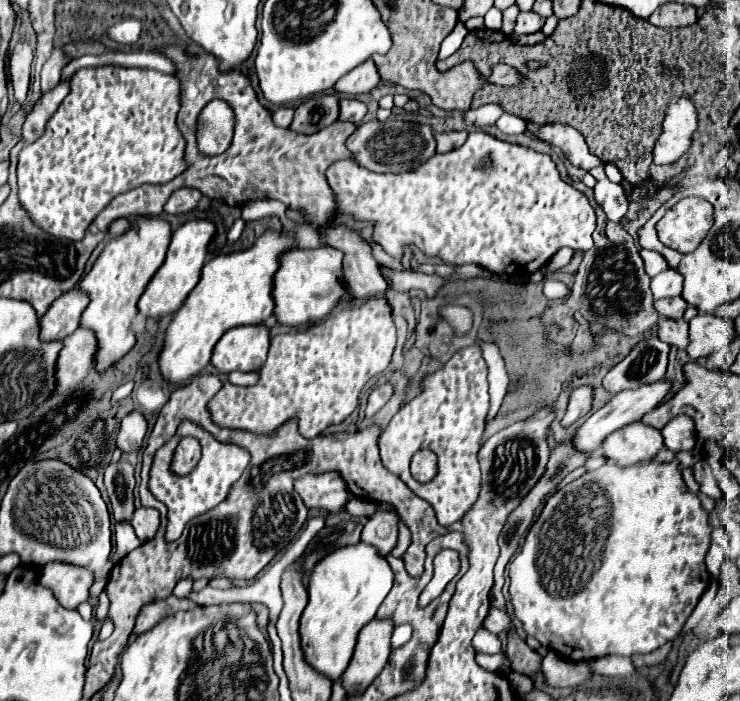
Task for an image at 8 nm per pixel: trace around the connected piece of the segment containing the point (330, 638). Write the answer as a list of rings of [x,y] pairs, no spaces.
[[[363,542],[339,548],[321,560],[321,564],[313,568],[313,580],[309,580],[309,604],[303,610],[299,628],[307,664],[323,676],[337,680],[351,662],[359,630],[375,618],[391,584],[393,572],[387,560],[381,558],[373,546]]]

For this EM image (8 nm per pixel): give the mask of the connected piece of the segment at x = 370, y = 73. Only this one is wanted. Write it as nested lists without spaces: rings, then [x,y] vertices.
[[[365,60],[365,64],[353,68],[353,72],[349,72],[349,76],[343,76],[341,80],[337,80],[333,90],[337,94],[355,96],[355,94],[371,92],[377,84],[379,84],[379,74],[377,74],[375,64],[373,64],[373,60]]]

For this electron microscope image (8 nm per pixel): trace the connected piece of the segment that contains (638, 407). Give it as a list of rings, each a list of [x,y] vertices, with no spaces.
[[[661,380],[661,382],[653,382],[653,384],[645,384],[645,386],[639,386],[635,390],[623,390],[619,394],[613,396],[613,400],[609,400],[601,410],[593,412],[587,422],[577,430],[575,434],[575,448],[581,450],[581,452],[597,452],[603,444],[603,440],[619,430],[619,428],[625,428],[627,424],[633,424],[633,422],[639,422],[647,412],[651,412],[653,408],[657,408],[663,398],[671,392],[671,382],[669,380]]]

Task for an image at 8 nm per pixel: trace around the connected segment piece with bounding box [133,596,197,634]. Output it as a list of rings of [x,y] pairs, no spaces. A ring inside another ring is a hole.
[[[169,596],[167,600],[157,600],[153,604],[147,604],[147,608],[141,608],[141,612],[137,614],[137,624],[133,628],[133,634],[147,632],[157,622],[161,622],[165,616],[175,614],[179,610],[191,610],[191,608],[197,608],[191,600],[179,600],[175,596]]]

